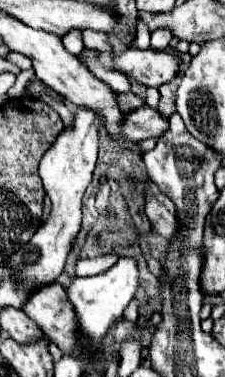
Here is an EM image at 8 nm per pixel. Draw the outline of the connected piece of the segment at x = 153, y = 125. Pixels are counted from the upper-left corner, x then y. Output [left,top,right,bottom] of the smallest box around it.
[123,105,169,141]

